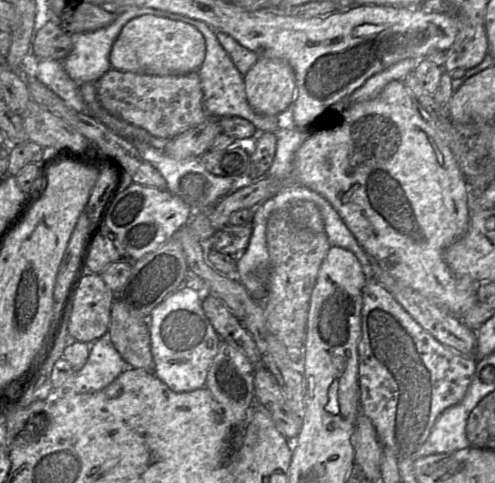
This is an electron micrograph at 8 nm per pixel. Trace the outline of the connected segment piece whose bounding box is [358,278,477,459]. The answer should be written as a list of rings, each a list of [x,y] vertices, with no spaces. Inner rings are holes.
[[[374,278],[366,280],[362,297],[362,333],[358,343],[360,411],[371,420],[382,446],[391,450],[397,459],[406,458],[425,443],[440,414],[463,399],[477,359],[441,344]]]

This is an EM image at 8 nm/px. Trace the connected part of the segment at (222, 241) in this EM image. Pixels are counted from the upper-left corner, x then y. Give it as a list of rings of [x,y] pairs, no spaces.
[[[252,221],[244,225],[227,224],[215,232],[210,242],[206,242],[207,252],[214,249],[220,253],[239,256],[247,248],[252,230]]]

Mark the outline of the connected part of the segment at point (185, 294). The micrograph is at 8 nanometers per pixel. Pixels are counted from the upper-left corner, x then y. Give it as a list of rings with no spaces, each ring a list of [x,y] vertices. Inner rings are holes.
[[[182,286],[178,290],[170,294],[168,297],[166,297],[165,300],[162,301],[159,305],[157,305],[153,309],[147,320],[149,326],[150,340],[151,340],[151,353],[154,361],[153,372],[162,382],[164,382],[174,392],[188,392],[205,387],[209,367],[218,352],[219,345],[222,339],[219,336],[219,334],[216,332],[215,328],[213,327],[212,323],[210,322],[210,320],[208,319],[202,308],[203,297],[207,294],[209,293],[207,293],[206,291],[202,293],[192,288]]]

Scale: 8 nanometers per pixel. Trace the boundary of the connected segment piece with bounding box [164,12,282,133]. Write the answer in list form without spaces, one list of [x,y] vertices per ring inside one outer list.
[[[171,12],[164,14],[164,17],[191,24],[205,39],[206,54],[197,72],[201,81],[204,107],[211,117],[239,116],[253,123],[258,132],[276,133],[282,130],[278,127],[277,116],[259,114],[252,109],[245,92],[244,75],[238,71],[232,59],[218,41],[216,32],[210,26],[200,20]]]

